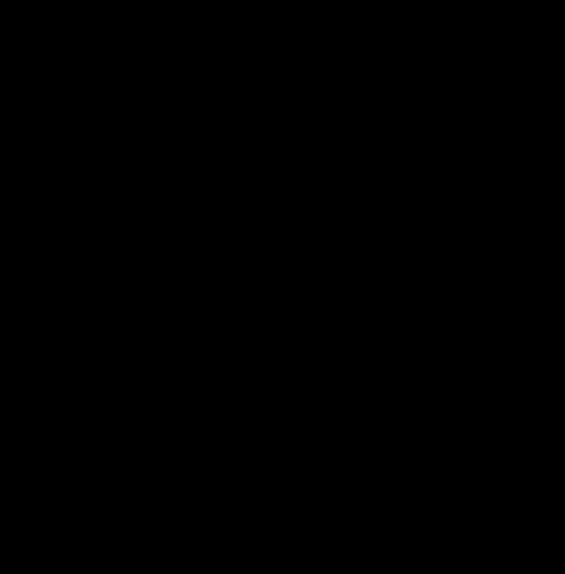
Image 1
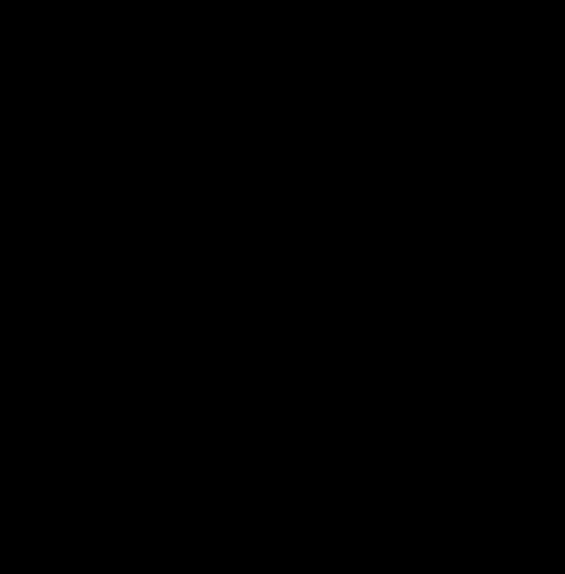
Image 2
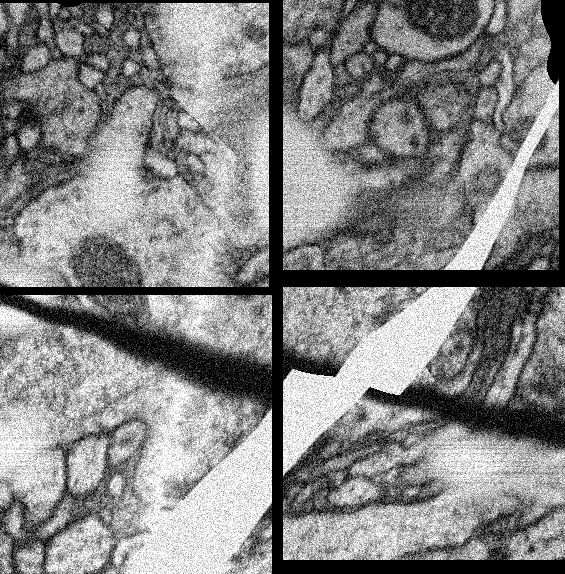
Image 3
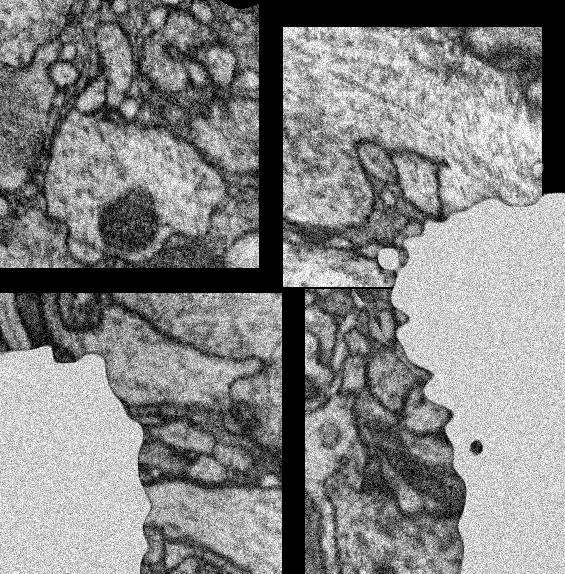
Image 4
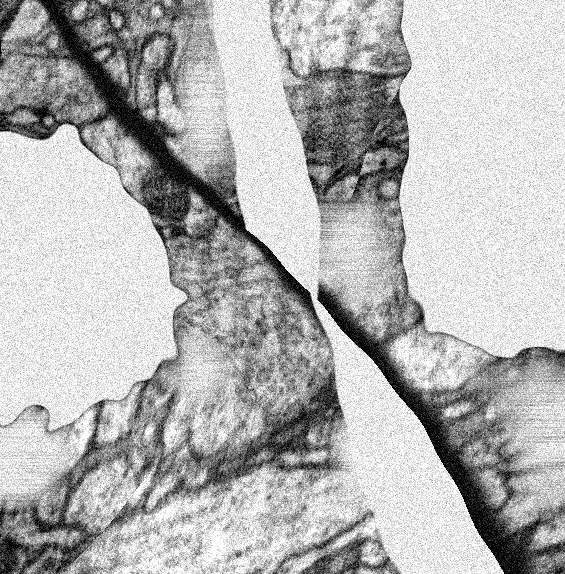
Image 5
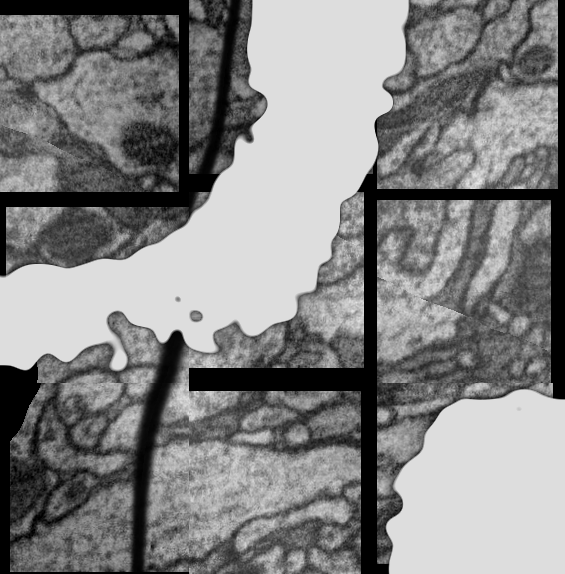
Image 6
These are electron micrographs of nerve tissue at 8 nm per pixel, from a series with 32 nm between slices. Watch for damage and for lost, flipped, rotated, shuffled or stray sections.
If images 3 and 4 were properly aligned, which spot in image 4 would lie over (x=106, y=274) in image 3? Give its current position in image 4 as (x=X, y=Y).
(x=133, y=224)

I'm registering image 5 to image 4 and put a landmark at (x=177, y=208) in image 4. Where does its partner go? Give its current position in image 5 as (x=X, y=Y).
(x=122, y=164)

